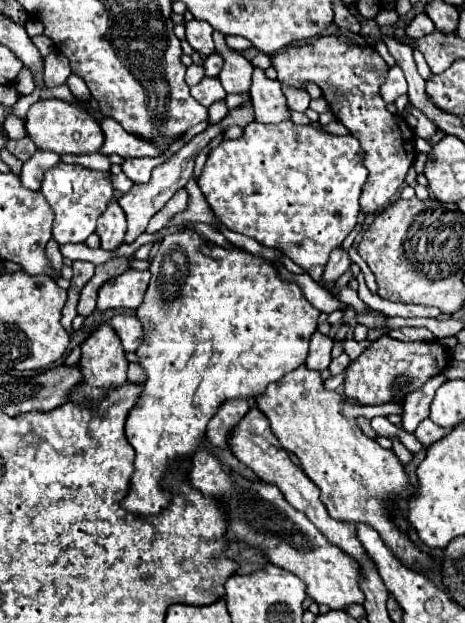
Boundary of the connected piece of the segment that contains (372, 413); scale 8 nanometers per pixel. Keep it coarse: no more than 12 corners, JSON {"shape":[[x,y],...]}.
{"shape":[[306,366],[254,400],[332,518],[370,524],[412,570],[432,560],[386,508],[400,460],[356,424],[354,404]]}

